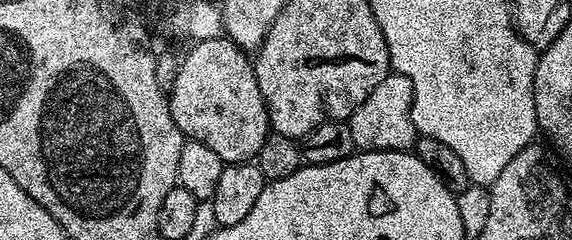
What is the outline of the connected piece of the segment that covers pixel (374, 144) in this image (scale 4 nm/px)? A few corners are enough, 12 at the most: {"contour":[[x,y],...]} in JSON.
{"contour":[[392,71],[346,122],[357,150],[408,151],[412,80]]}

